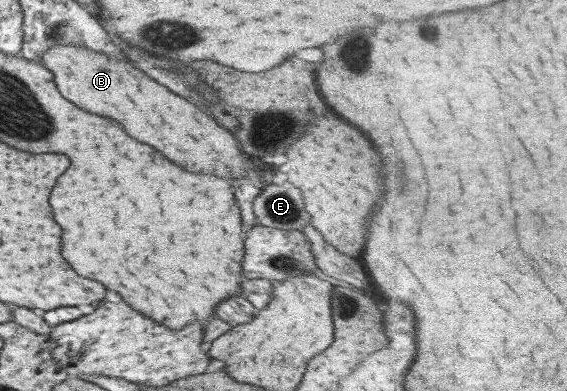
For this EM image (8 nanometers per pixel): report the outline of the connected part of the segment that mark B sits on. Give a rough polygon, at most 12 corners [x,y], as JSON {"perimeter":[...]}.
{"perimeter":[[55,43],[56,90],[191,173],[249,171],[237,139],[129,61]]}

